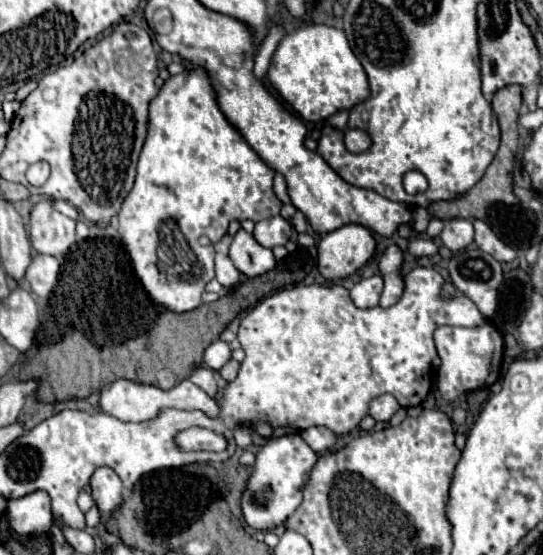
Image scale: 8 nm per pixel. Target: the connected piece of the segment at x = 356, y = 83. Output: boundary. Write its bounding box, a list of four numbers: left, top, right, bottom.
[267,25,369,121]

